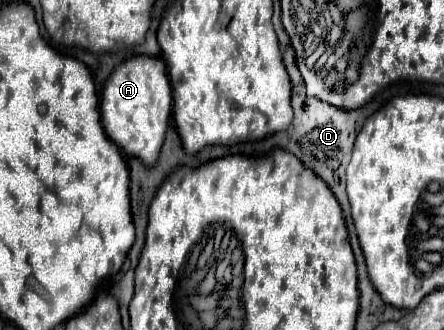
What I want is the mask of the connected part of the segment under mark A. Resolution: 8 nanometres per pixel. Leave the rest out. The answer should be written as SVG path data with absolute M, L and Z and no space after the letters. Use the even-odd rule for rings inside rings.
M135 56L117 66L103 86L101 122L107 138L127 156L139 158L145 166L155 166L161 154L171 118L171 82L165 62L159 56Z

